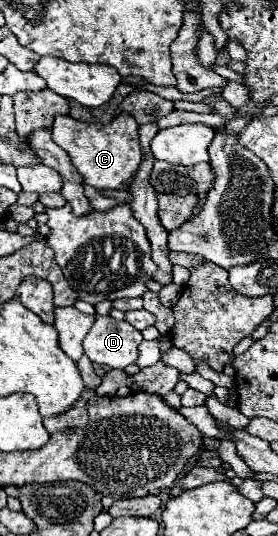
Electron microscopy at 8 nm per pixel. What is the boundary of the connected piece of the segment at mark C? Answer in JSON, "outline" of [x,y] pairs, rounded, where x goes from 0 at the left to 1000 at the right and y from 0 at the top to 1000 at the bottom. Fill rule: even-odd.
{"outline":[[[460,213],[417,216],[396,231],[317,231],[266,224],[259,216],[201,216],[180,246],[187,261],[259,295],[259,306],[302,332],[302,343],[353,354],[424,354],[453,336],[482,328],[511,299],[496,231]]]}

